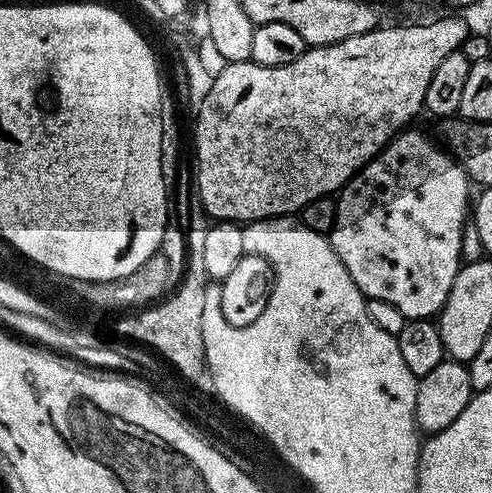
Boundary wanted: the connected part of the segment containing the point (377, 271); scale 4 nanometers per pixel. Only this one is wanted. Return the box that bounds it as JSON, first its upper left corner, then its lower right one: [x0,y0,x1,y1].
[328,128,472,320]

